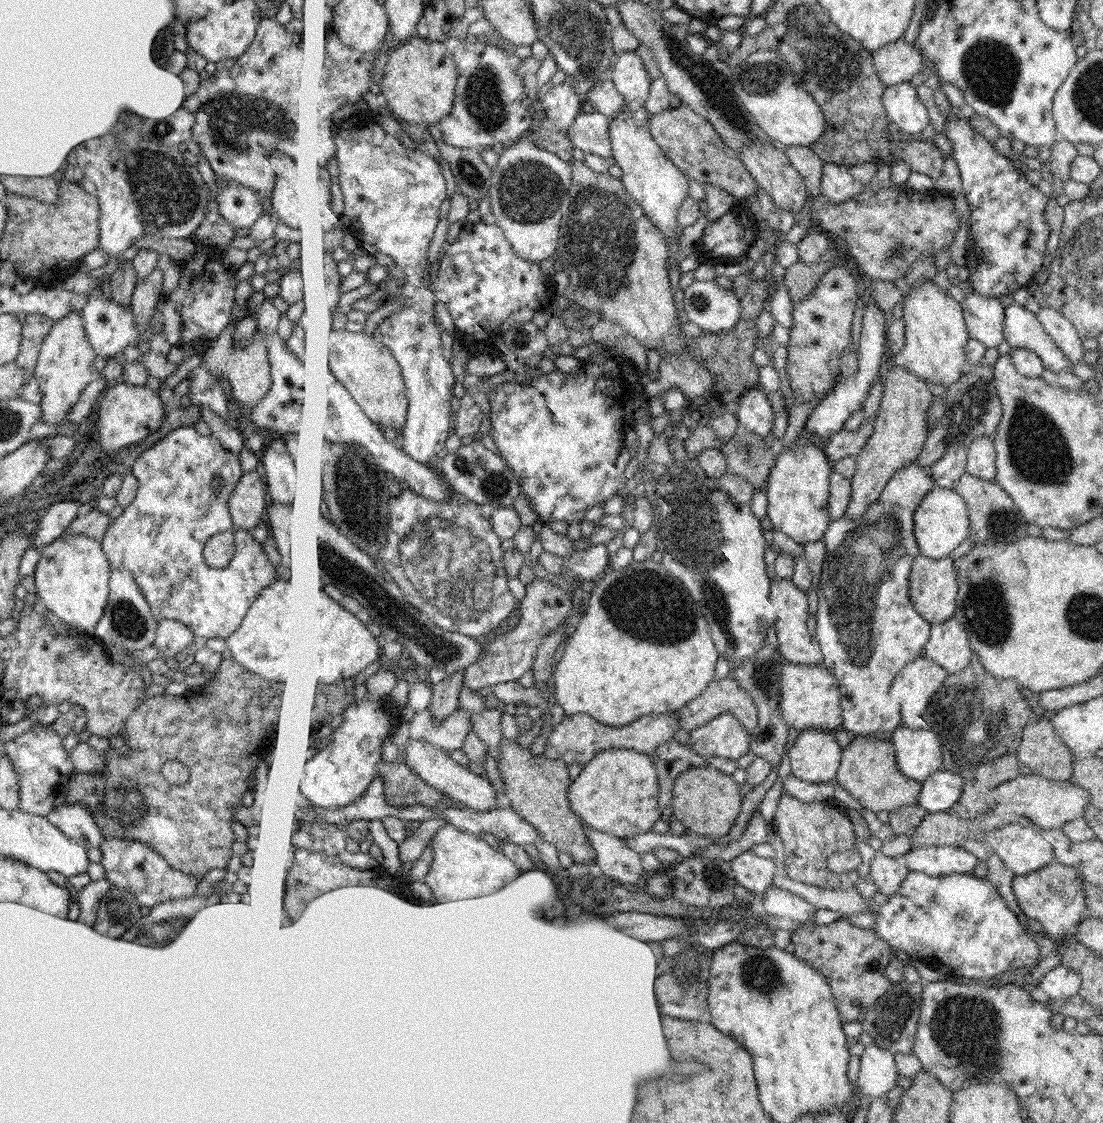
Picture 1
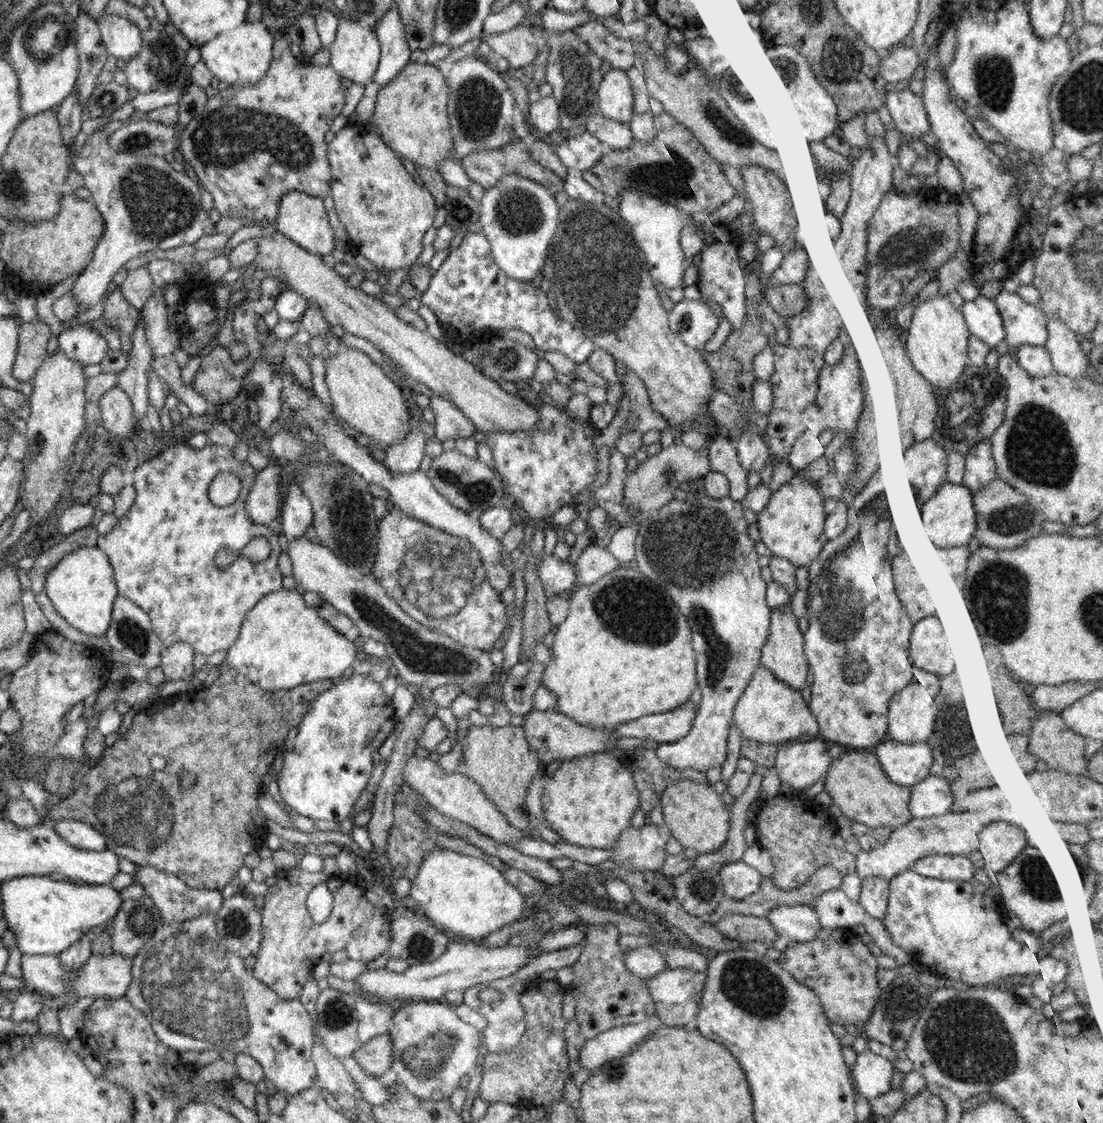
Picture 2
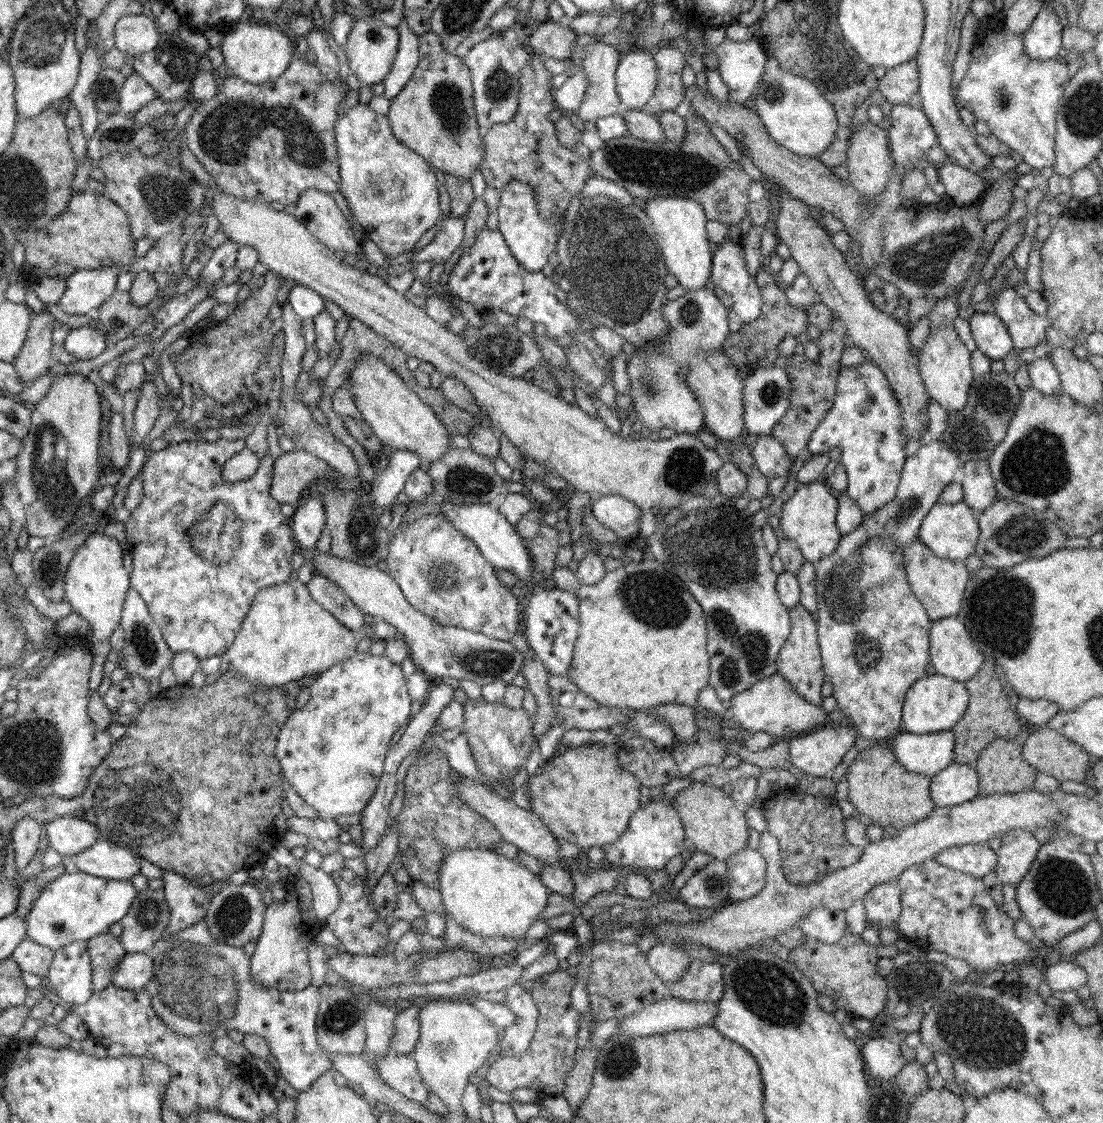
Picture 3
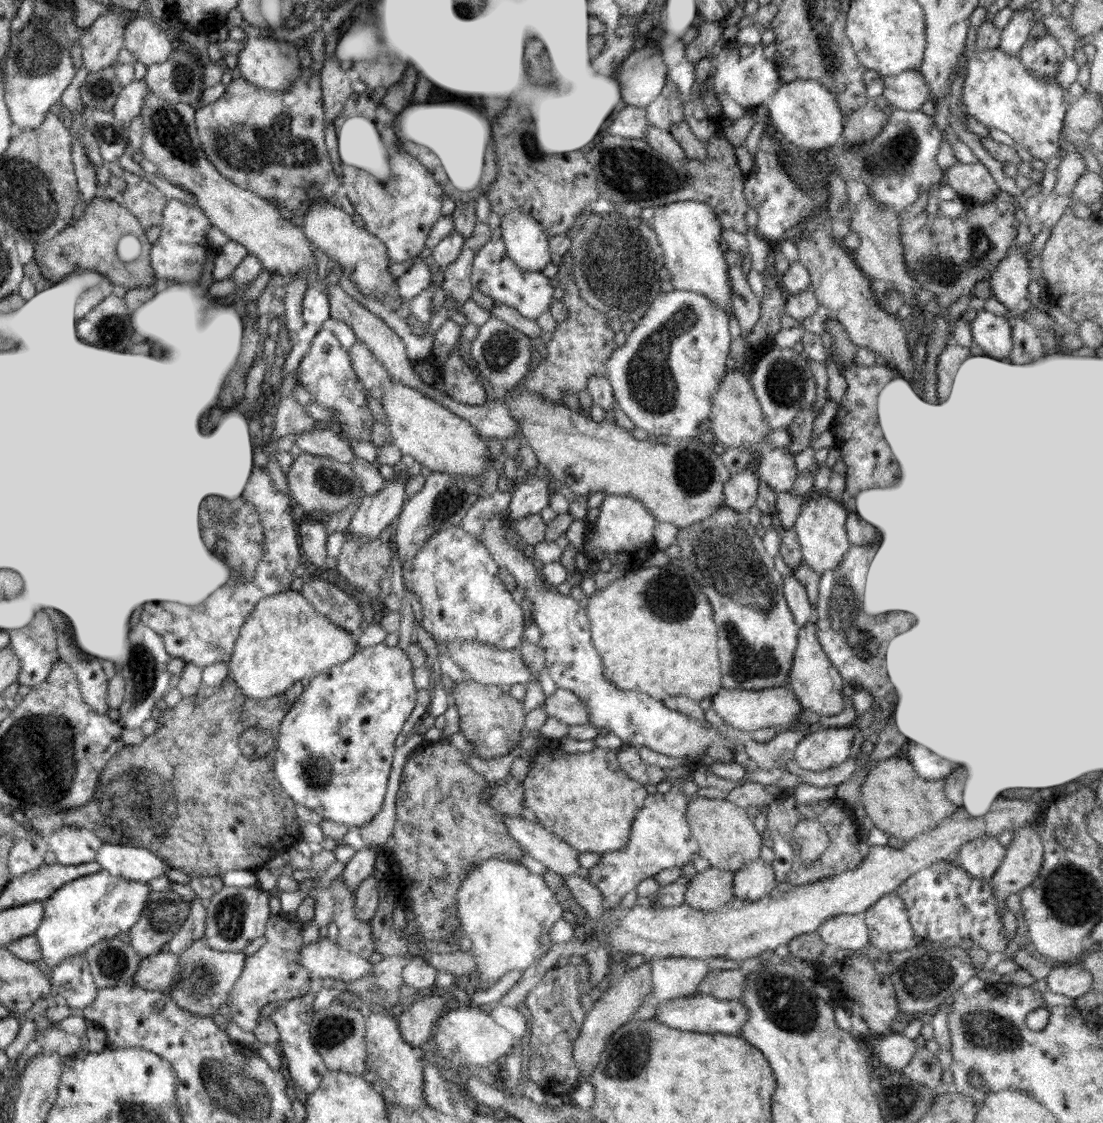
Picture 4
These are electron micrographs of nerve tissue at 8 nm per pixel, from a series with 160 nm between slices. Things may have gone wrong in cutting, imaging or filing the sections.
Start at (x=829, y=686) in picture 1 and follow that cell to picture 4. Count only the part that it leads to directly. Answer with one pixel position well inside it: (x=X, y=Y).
(x=777, y=706)

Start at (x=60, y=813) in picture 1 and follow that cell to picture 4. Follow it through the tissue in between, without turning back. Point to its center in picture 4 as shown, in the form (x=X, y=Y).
(x=74, y=845)

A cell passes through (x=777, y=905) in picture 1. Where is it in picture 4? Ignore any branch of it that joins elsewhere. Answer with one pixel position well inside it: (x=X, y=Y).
(x=848, y=932)

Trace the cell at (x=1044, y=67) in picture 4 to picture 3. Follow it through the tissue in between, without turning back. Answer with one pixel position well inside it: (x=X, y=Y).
(x=1043, y=41)

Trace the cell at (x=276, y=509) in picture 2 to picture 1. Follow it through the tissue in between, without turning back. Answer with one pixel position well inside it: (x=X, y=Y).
(x=247, y=504)

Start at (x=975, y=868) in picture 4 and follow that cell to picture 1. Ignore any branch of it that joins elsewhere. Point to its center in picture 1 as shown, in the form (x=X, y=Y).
(x=949, y=860)

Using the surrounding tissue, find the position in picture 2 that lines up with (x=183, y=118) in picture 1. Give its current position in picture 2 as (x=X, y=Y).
(x=175, y=124)

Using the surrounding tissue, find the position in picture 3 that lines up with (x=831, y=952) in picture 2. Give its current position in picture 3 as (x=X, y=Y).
(x=833, y=942)

